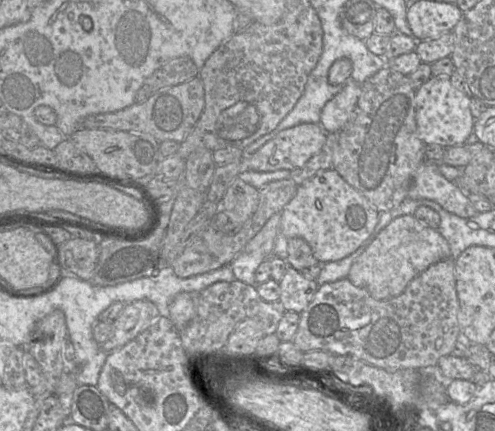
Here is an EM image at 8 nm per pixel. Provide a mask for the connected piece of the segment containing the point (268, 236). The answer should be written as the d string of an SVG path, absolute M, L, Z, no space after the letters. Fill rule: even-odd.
M281 212L273 214L230 263L235 279L248 285L258 285L255 271L264 260L272 257L274 243L280 232L280 221Z

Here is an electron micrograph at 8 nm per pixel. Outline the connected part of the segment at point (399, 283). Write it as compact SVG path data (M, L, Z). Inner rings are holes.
M403 215L383 228L365 251L353 262L347 278L377 300L400 295L418 274L429 266L450 258L448 242L437 229L430 228L414 215Z

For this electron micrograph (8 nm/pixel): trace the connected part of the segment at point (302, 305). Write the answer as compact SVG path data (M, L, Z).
M289 266L279 282L280 298L286 311L301 313L312 301L319 286L315 279L308 279Z

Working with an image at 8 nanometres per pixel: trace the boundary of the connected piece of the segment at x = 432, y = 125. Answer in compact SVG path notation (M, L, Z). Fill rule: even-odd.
M431 77L416 92L415 119L419 138L426 144L437 144L444 148L466 143L474 132L475 120L470 111L471 95L456 89L449 77Z

